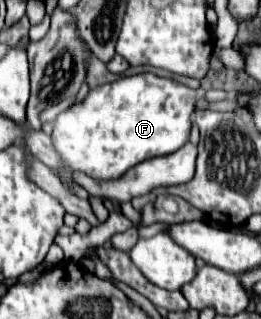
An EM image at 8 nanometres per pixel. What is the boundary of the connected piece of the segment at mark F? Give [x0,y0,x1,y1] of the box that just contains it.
[53,72,197,180]

